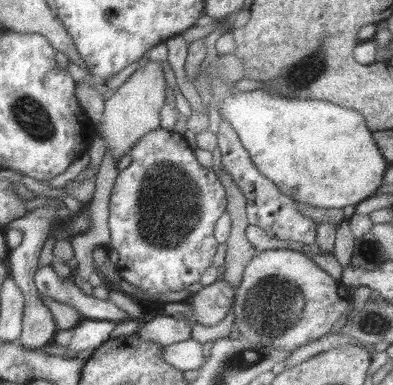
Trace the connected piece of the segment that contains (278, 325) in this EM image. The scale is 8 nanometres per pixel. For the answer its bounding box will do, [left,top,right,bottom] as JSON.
[231,248,353,354]

